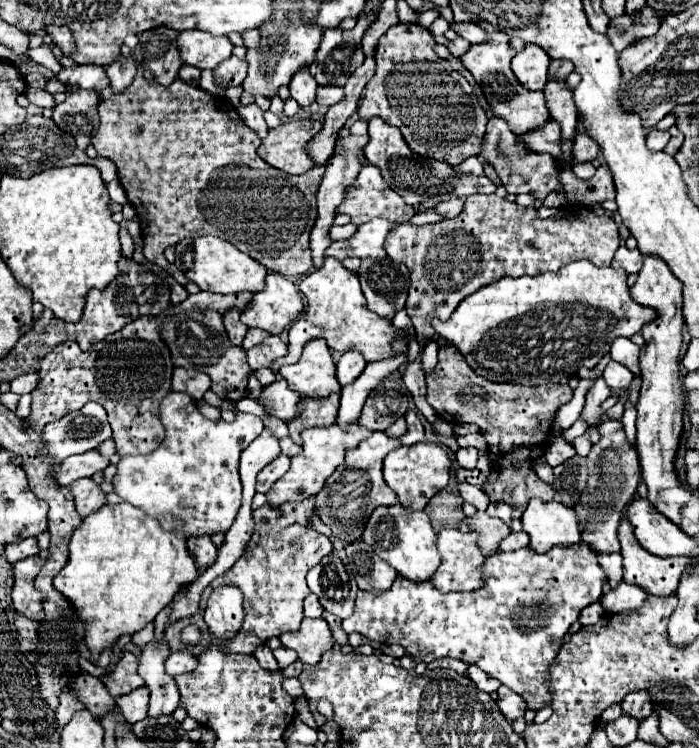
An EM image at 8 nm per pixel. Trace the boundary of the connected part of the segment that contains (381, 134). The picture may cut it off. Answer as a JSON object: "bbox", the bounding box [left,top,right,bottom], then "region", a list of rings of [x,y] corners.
{"bbox":[365,117,495,205],"region":[[[373,117],[369,121],[369,143],[365,147],[365,157],[371,165],[379,167],[383,173],[383,179],[389,183],[389,187],[393,191],[397,191],[409,205],[415,203],[423,203],[427,201],[427,197],[439,195],[443,197],[443,201],[453,197],[467,197],[473,193],[495,193],[495,185],[485,177],[477,177],[473,173],[463,175],[463,173],[455,173],[447,163],[437,163],[431,159],[423,159],[423,157],[415,157],[411,155],[411,149],[407,147],[405,139],[401,137],[401,131],[393,125],[387,125],[381,117]]]}

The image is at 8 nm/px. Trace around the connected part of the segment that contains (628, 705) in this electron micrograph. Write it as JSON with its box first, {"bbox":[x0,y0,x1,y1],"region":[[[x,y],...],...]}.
{"bbox":[621,691,653,721],"region":[[[643,691],[629,693],[621,703],[621,711],[623,711],[623,715],[629,715],[637,721],[643,721],[653,713],[651,701],[647,701],[647,693],[643,693]]]}

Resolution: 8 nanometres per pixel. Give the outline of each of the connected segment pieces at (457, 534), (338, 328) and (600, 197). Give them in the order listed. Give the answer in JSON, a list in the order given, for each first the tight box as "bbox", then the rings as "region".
[{"bbox":[431,529,487,591],"region":[[[443,529],[437,535],[443,561],[431,583],[439,591],[475,591],[483,587],[481,567],[487,557],[481,553],[477,539],[477,533],[461,533],[459,529]]]},{"bbox":[269,257,399,375],"region":[[[327,257],[325,265],[319,271],[301,279],[299,289],[307,297],[307,309],[289,329],[289,353],[283,359],[277,359],[269,367],[275,375],[279,375],[279,369],[283,365],[299,361],[303,347],[311,339],[325,339],[329,349],[339,351],[339,353],[355,349],[365,357],[367,363],[381,361],[381,359],[391,357],[395,353],[393,341],[399,337],[399,331],[393,327],[393,323],[389,319],[383,319],[377,313],[371,313],[367,309],[367,301],[361,293],[361,285],[359,285],[357,275],[347,271],[341,265],[341,261]]]},{"bbox":[559,165,615,205],"region":[[[601,165],[593,179],[579,181],[569,167],[559,169],[559,183],[565,187],[565,195],[571,203],[579,205],[591,205],[591,203],[603,203],[607,199],[615,199],[615,185],[613,177],[607,165]]]}]

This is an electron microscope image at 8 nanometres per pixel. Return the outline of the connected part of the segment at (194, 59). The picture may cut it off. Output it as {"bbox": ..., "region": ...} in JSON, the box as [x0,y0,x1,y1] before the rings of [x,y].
{"bbox":[177,31,233,69],"region":[[[181,31],[177,37],[181,61],[197,69],[215,69],[219,61],[231,57],[233,43],[227,37],[215,37],[203,31]]]}

